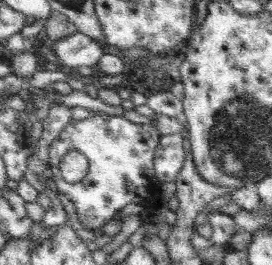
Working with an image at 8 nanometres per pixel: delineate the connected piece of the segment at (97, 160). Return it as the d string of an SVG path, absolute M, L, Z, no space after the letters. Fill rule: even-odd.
M97 112L91 118L72 119L69 123L66 123L64 130L51 142L49 148L50 168L52 168L54 175L52 180L56 183L58 191L64 193L74 203L76 214L86 228L100 229L126 204L143 206L147 209L145 214L150 215L156 211L158 212L163 197L161 195L161 183L157 180L154 172L153 158L160 137L154 126L148 123L131 122L122 115L111 116L110 114ZM71 150L81 152L89 162L89 169L85 178L80 182L76 182L76 184L62 179L60 170L61 160Z

